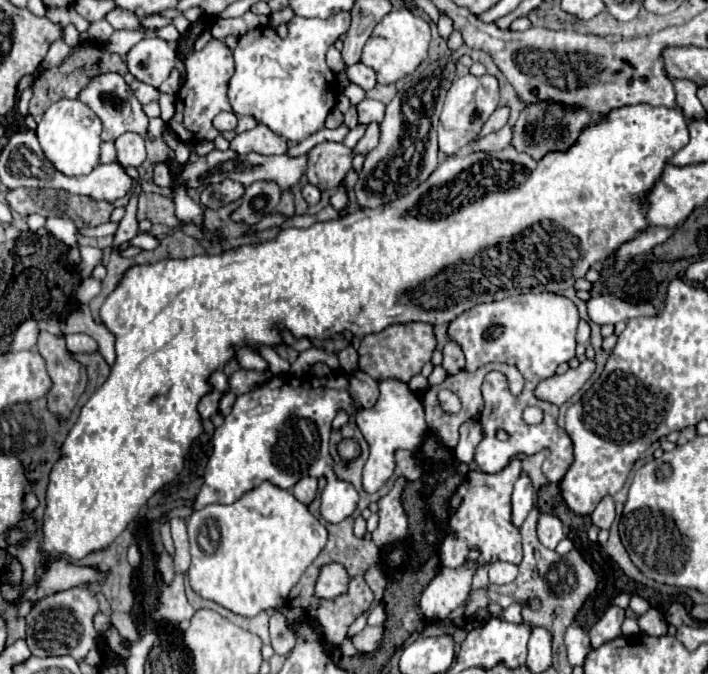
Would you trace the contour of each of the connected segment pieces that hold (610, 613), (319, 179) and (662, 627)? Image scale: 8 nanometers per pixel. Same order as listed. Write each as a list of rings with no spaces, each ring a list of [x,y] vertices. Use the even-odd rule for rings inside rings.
[[[610,606],[610,608],[606,610],[606,614],[590,628],[592,646],[598,648],[598,646],[602,646],[604,642],[610,642],[610,640],[622,636],[622,632],[620,632],[622,622],[624,622],[624,610],[618,608],[618,606]]]
[[[322,142],[316,144],[308,152],[308,166],[306,178],[320,190],[336,188],[346,172],[352,168],[354,152],[338,142]]]
[[[650,608],[644,616],[640,616],[638,624],[640,624],[640,632],[648,634],[648,636],[664,636],[666,630],[668,630],[668,622],[654,608]]]

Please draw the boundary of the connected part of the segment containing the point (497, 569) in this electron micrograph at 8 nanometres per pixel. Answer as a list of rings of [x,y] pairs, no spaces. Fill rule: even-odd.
[[[494,562],[490,564],[488,576],[490,576],[490,584],[500,586],[500,584],[510,584],[518,574],[518,566],[510,564],[510,562]]]

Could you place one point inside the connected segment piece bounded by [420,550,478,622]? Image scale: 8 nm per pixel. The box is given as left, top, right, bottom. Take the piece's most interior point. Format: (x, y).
(449, 589)

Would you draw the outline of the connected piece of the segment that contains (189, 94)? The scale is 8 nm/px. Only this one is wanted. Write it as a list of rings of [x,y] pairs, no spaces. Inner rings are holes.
[[[212,38],[202,50],[192,52],[184,60],[184,64],[186,64],[188,76],[186,76],[184,86],[178,92],[178,100],[184,106],[182,128],[176,128],[174,132],[178,140],[182,142],[184,140],[214,140],[218,136],[218,130],[212,126],[212,118],[220,114],[222,110],[230,110],[226,90],[228,90],[228,80],[232,78],[235,68],[232,50],[224,42]]]

